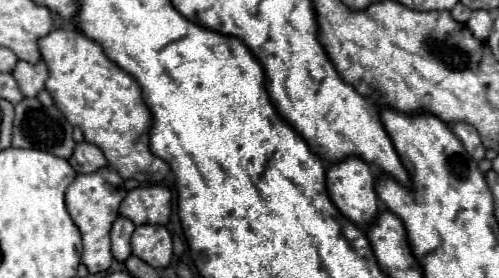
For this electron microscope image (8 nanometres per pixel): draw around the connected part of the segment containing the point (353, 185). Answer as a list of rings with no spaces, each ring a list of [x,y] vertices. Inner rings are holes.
[[[346,158],[340,164],[332,164],[326,172],[326,188],[330,194],[330,200],[336,204],[336,208],[354,224],[368,228],[374,222],[374,216],[380,212],[378,194],[376,194],[376,174],[370,170],[370,166],[360,158]]]

